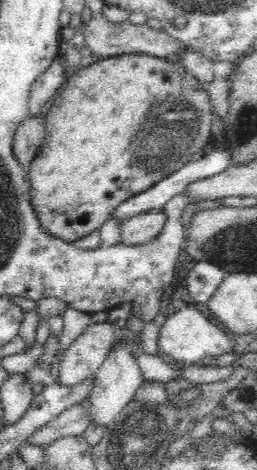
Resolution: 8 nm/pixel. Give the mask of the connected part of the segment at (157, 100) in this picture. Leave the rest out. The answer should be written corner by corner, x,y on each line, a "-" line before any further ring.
117,54
107,56
99,62
94,62
72,76
67,76
62,88
51,100
42,114
45,120
45,140
35,155
30,166
30,199
45,232
73,242
77,238
87,236
93,230
103,226
103,222
112,216
115,208
125,202
130,196
143,192
153,186
159,180
179,170
186,162
196,159
203,151
203,147
209,142
210,129
212,128
214,106
207,91
201,87
201,83
184,70
184,67
175,59
163,59
149,54

